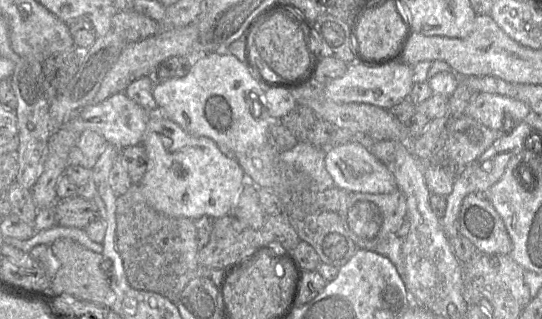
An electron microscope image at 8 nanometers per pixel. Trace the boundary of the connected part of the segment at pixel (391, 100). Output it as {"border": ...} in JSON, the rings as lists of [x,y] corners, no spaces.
{"border":[[[354,61],[349,64],[342,77],[336,78],[322,87],[324,87],[326,97],[335,103],[365,103],[389,110],[409,98],[413,85],[413,69],[408,64],[401,62],[381,66],[365,66]]]}

